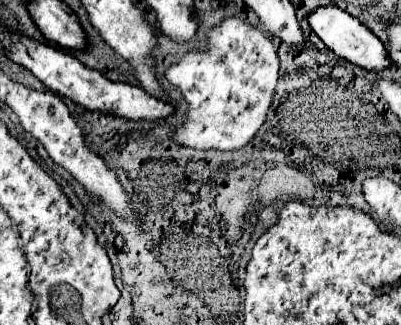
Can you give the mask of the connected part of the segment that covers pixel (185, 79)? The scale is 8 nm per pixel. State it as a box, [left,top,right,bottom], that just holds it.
[164,17,278,151]

